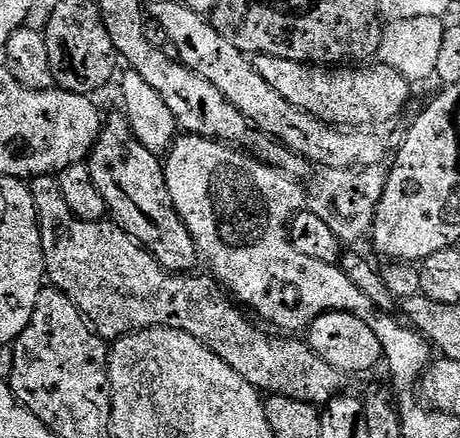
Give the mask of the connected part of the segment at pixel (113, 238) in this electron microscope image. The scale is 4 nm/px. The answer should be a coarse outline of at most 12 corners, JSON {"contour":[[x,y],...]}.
{"contour":[[30,180],[50,286],[108,341],[168,327],[268,396],[326,405],[340,372],[270,339],[218,279],[172,273]]}

